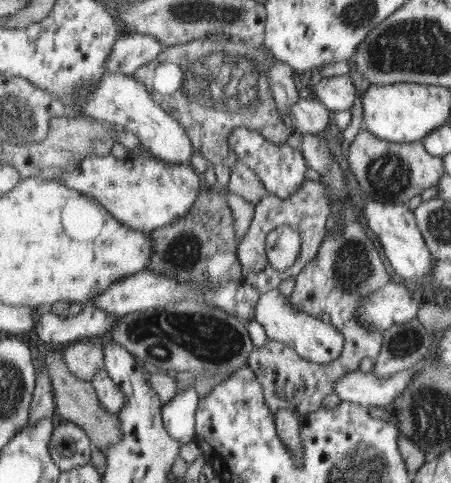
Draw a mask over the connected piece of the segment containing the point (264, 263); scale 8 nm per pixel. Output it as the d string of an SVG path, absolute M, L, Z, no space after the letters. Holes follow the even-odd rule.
M314 176L304 181L303 186L300 186L299 190L292 193L289 198L283 199L266 191L260 202L255 204L254 218L238 246L238 259L244 281L251 283L252 286L258 287L260 292L265 293L268 290L278 288L278 285L286 278L297 277L307 267L307 263L318 254L320 245L327 234L325 222L329 214L330 205L325 185ZM280 225L292 226L300 232L300 236L303 236L301 252L296 262L283 271L276 269L269 263L264 246L268 234Z

